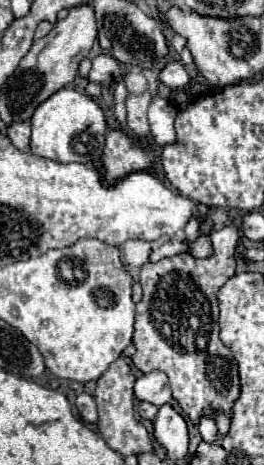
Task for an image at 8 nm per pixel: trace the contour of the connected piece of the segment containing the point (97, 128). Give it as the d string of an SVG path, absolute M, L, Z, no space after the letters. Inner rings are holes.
M65 87L43 101L31 115L29 151L59 163L97 163L105 147L105 133L107 125L101 107L85 93Z

